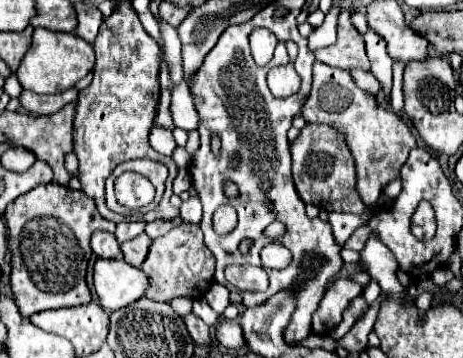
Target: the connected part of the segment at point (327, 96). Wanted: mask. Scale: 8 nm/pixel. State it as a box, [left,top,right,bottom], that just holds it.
[303,61,417,205]

